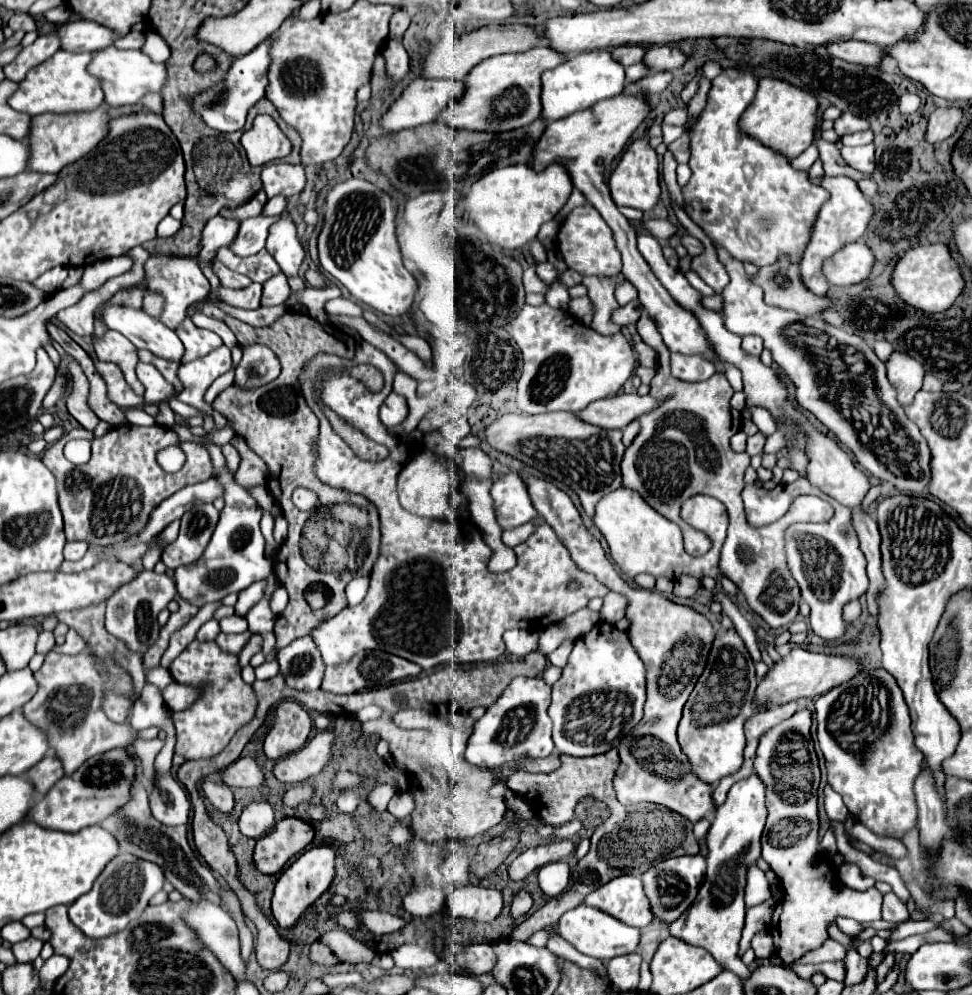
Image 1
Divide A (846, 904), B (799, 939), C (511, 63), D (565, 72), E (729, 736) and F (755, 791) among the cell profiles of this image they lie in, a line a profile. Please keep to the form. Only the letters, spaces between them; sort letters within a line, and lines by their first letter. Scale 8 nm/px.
A B
C
D
E
F

